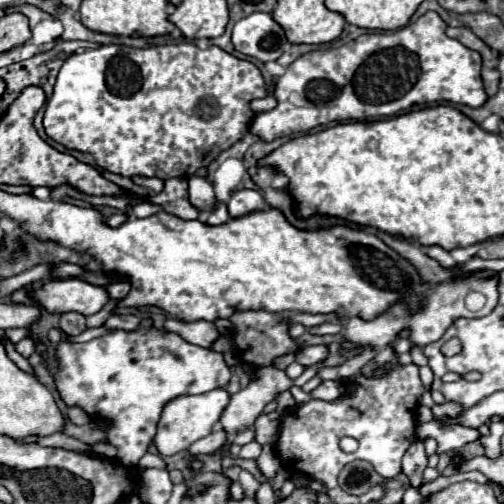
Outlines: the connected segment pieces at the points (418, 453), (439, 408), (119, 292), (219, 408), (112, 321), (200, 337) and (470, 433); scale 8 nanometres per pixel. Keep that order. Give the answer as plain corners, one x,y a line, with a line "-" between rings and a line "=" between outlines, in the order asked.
414,441
402,459
402,471
408,475
410,485
418,487
422,483
422,471
428,465
428,455
424,455
424,443
=
442,403
442,405
434,405
434,417
440,415
450,415
450,417
458,417
462,413
462,407
458,403
=
118,281
118,283
112,283
108,285
108,293
112,299
124,299
130,291
130,285
126,281
=
214,389
208,393
200,393
200,395
184,395
184,397
172,399
162,411
162,417
158,423
158,433
154,437
154,445
160,451
160,455
166,457
166,455
180,453
180,451
188,449
194,441
210,435
228,403
230,403
230,393
224,389
=
110,315
108,319
106,319
106,323
104,323
104,327
108,327
108,329
126,329
126,331
132,331
132,329
136,329
138,327
138,323
140,323
140,319
136,317
136,315
=
180,321
180,327
176,323
176,329
174,331
178,335
182,335
186,341
190,341
194,345
200,345
200,347
212,347
212,343
220,337
220,331
210,321
194,321
194,323
=
434,419
430,423
420,423
418,429
416,429
416,435
420,439
434,437
438,441
438,445
440,445
438,453
460,449
466,443
472,443
472,441
482,437
482,433
478,429
464,427
460,423
440,423
438,419

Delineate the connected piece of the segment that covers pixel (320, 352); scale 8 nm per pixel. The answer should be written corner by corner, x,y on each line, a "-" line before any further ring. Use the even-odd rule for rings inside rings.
306,345
298,351
298,363
304,367
316,365
328,357
328,345

